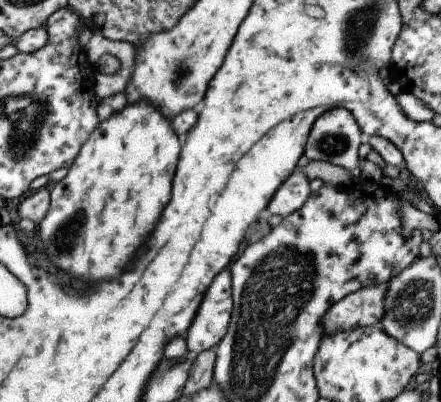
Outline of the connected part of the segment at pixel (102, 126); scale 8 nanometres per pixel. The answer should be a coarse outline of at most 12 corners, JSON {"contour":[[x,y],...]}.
{"contour":[[140,100],[50,185],[44,255],[120,274],[170,200],[171,121]]}

